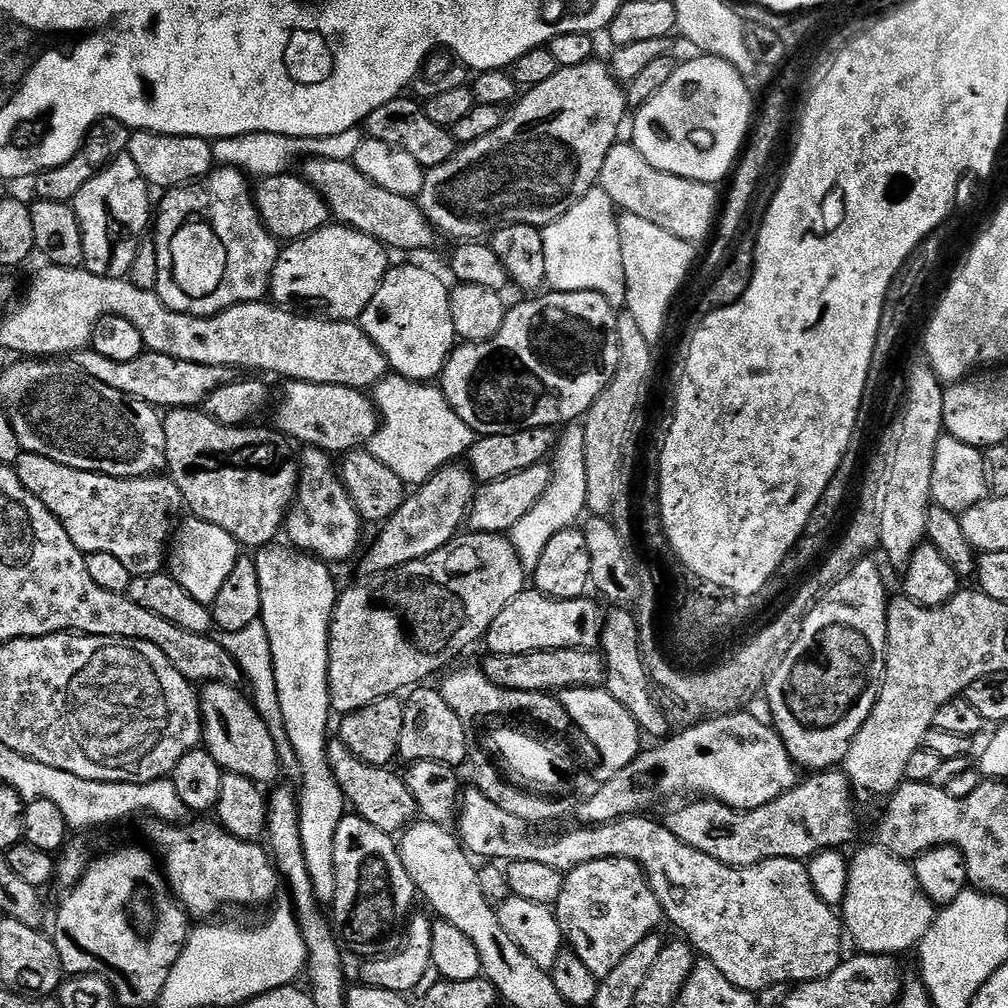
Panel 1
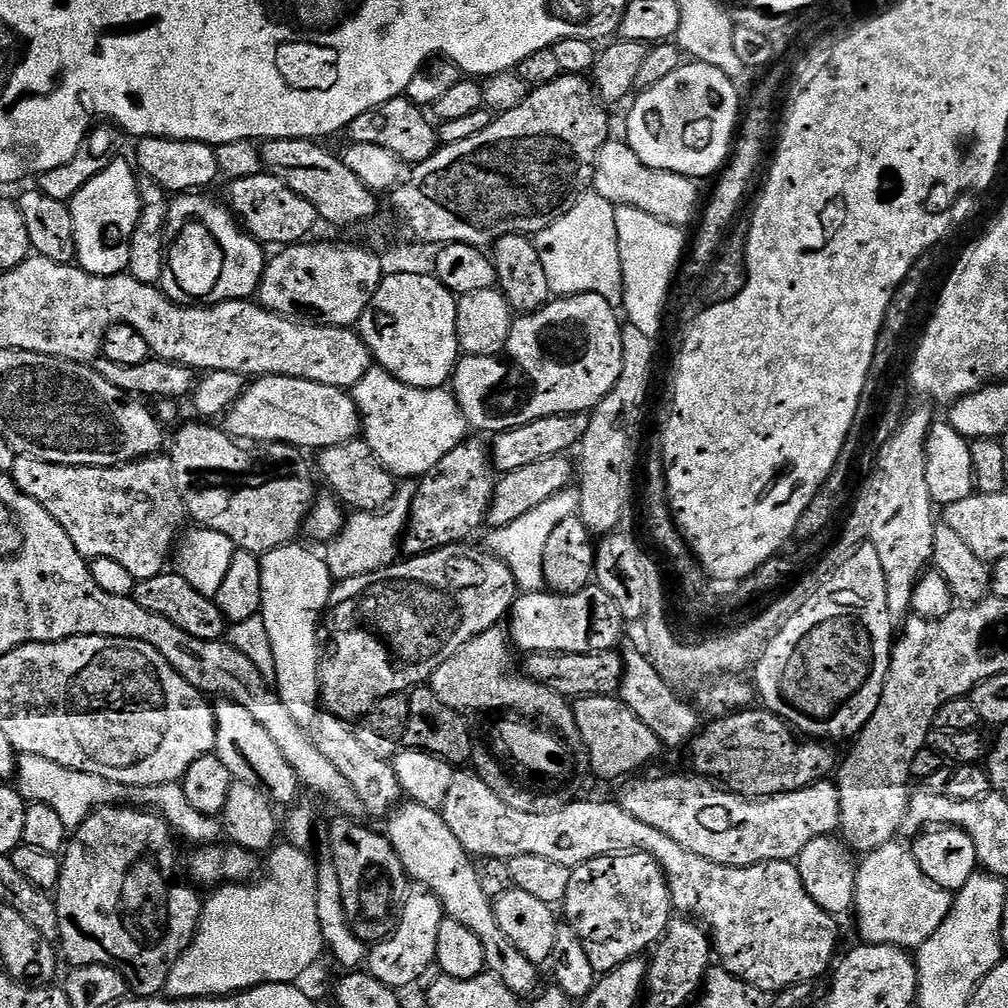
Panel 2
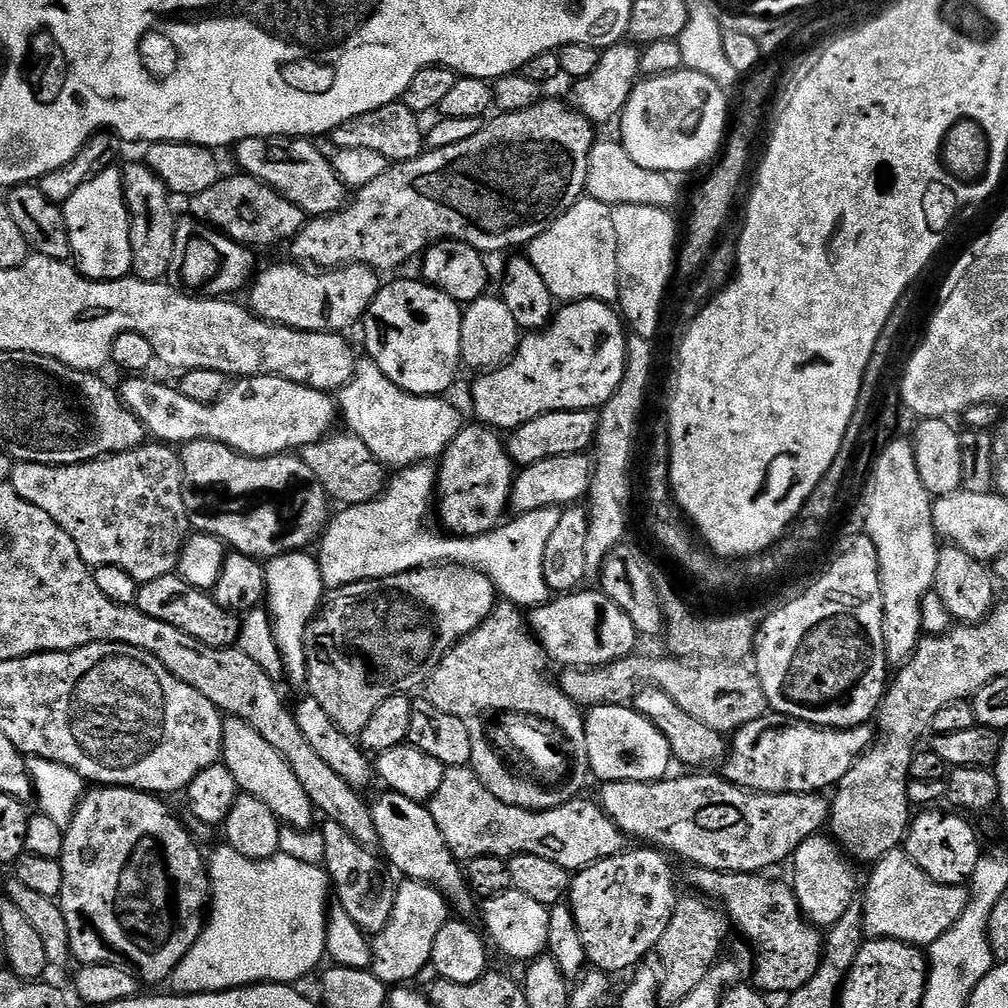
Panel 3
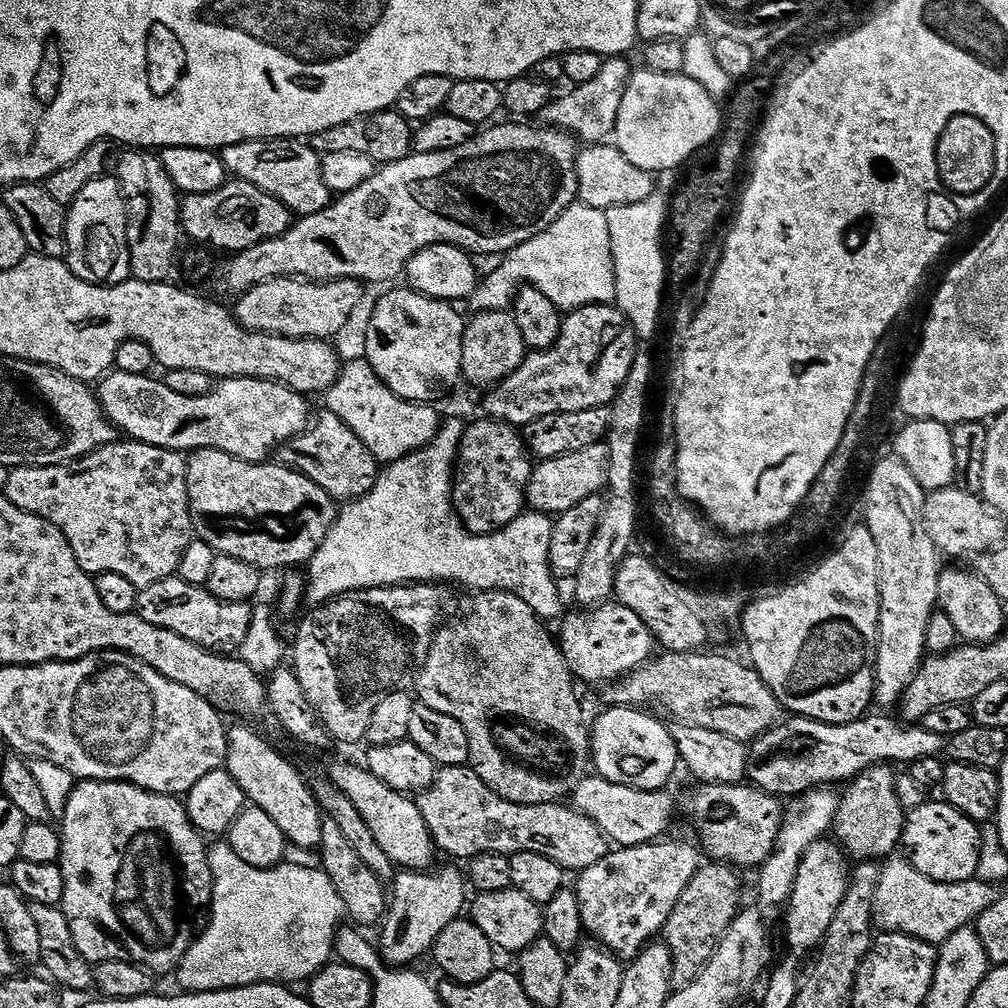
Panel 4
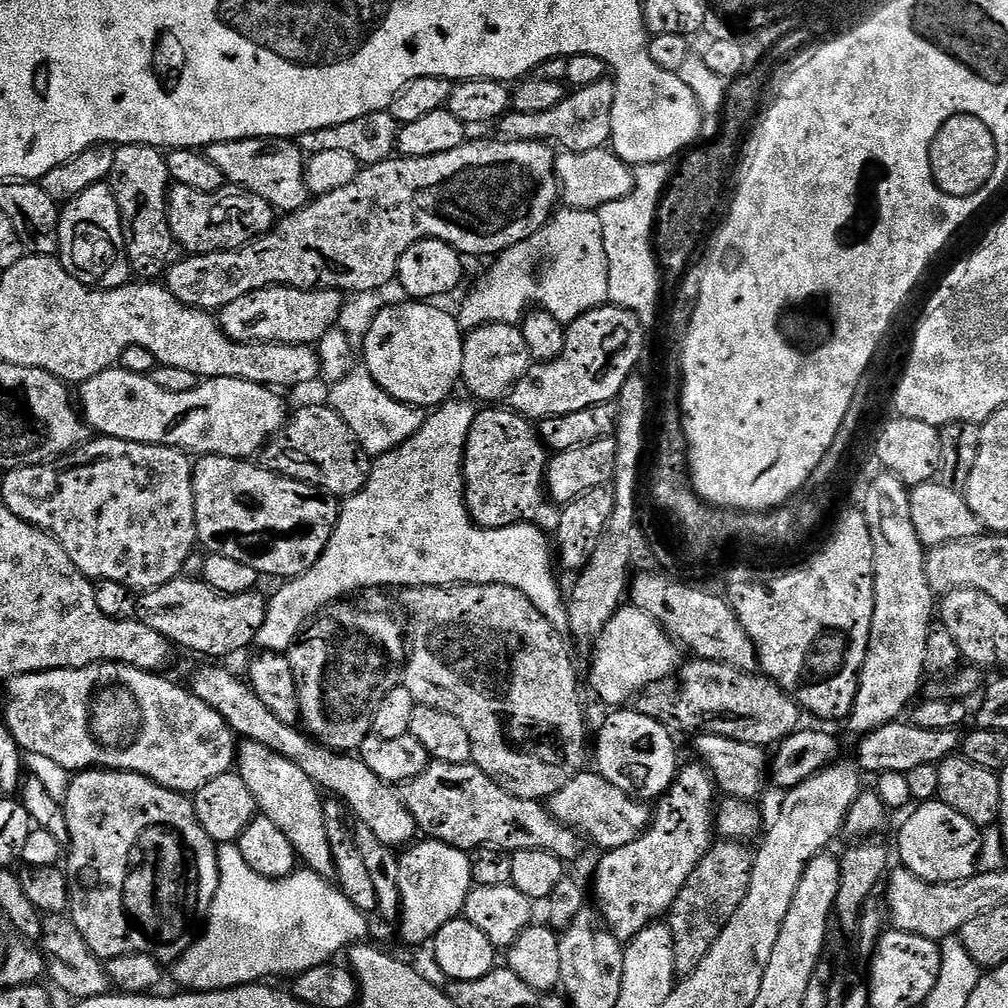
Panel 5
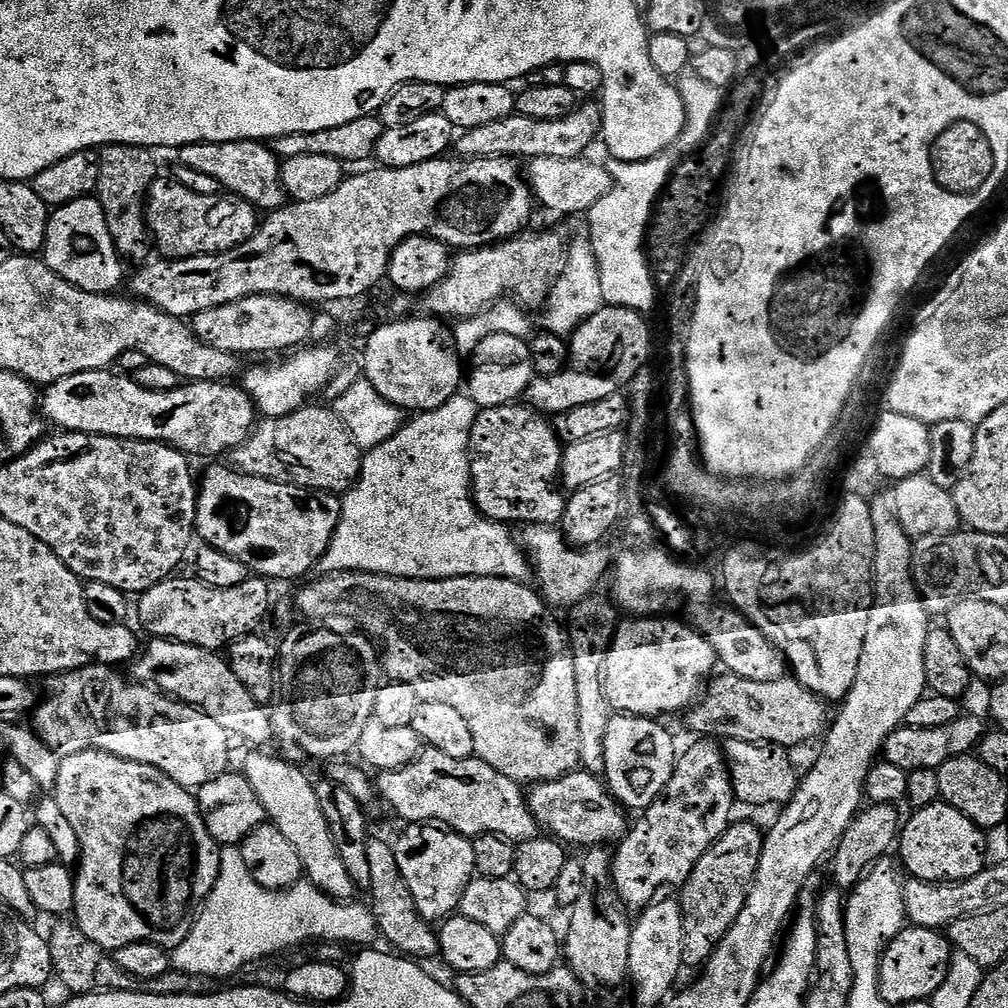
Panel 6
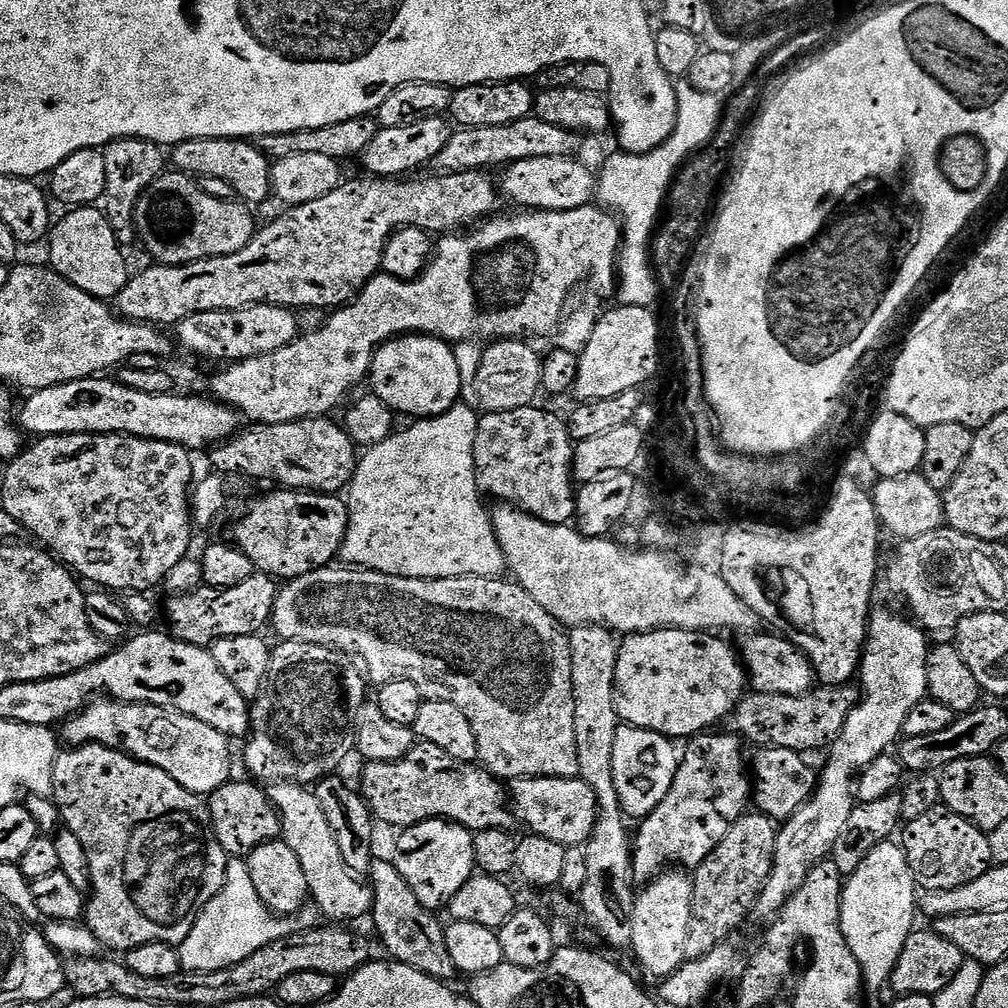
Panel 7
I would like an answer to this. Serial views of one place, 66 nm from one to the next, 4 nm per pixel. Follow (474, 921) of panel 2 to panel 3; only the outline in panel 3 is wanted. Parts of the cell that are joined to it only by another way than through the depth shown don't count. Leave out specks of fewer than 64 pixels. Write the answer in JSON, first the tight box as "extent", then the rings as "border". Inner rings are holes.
{"extent":[371,791,474,918],"border":[[[381,791],[381,796],[371,801],[374,826],[378,829],[380,839],[379,851],[383,859],[393,869],[397,868],[401,877],[410,880],[421,880],[431,888],[437,888],[448,900],[453,909],[456,908],[461,917],[468,918],[472,912],[474,897],[468,886],[468,878],[461,861],[446,846],[446,838],[442,838],[442,830],[438,830],[438,822],[430,814],[430,810],[421,801],[411,800],[397,792]]]}

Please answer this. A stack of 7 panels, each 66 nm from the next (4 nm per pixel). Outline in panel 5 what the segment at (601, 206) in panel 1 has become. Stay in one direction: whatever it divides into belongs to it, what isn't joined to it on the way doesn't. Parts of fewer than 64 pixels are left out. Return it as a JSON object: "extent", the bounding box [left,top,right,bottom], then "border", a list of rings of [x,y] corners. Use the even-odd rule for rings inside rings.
{"extent":[456,206,610,332],"border":[[[567,206],[527,240],[515,243],[495,257],[496,262],[465,298],[456,317],[461,331],[469,332],[482,325],[519,325],[530,306],[528,302],[544,302],[543,311],[554,314],[565,326],[595,308],[609,303],[610,274],[606,258],[606,242],[602,238],[602,222],[596,212]],[[542,265],[542,273],[536,275]]]}

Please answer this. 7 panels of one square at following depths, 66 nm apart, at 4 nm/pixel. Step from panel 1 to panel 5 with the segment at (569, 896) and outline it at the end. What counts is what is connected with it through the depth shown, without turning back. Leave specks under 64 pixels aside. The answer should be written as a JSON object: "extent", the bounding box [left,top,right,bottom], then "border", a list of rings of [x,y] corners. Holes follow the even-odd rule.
{"extent":[595,762,718,942],"border":[[[693,762],[685,768],[683,765],[667,792],[659,797],[656,806],[648,829],[634,842],[605,851],[596,868],[595,907],[608,924],[608,929],[621,942],[632,940],[639,932],[646,930],[646,926],[657,923],[671,913],[672,903],[678,898],[682,886],[686,886],[686,878],[694,874],[694,866],[702,862],[714,843],[714,813],[718,807],[718,789],[716,781],[703,764]]]}

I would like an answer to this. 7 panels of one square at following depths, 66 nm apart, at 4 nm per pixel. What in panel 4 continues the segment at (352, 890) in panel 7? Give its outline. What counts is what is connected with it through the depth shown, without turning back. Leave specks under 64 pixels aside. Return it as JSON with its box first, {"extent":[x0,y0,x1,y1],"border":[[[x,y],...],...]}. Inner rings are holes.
{"extent":[226,728,325,849],"border":[[[228,728],[228,758],[226,771],[242,786],[245,797],[255,807],[266,810],[278,825],[278,830],[295,848],[319,849],[325,817],[314,798],[311,783],[279,752],[271,748],[252,728]]]}

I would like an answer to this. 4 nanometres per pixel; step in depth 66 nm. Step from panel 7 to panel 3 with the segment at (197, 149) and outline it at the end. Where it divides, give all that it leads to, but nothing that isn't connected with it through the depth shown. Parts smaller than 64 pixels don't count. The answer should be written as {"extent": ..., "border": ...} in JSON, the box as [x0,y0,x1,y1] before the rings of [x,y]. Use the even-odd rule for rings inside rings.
{"extent":[234,136,350,217],"border":[[[259,136],[241,140],[235,145],[234,152],[237,162],[240,163],[241,173],[250,175],[255,180],[261,180],[276,192],[281,192],[309,217],[332,216],[345,207],[350,192],[342,178],[338,178],[331,159],[327,155],[324,157],[312,143],[313,141],[308,138]]]}

